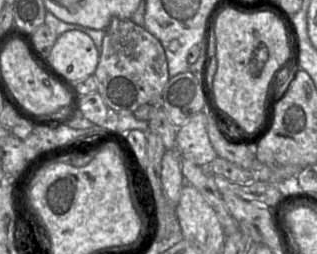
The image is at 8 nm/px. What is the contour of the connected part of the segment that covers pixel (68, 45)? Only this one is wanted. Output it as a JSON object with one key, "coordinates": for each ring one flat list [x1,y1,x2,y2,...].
{"coordinates":[[69,30,57,36,46,58,68,80,79,81,94,74,100,49,86,33]]}

